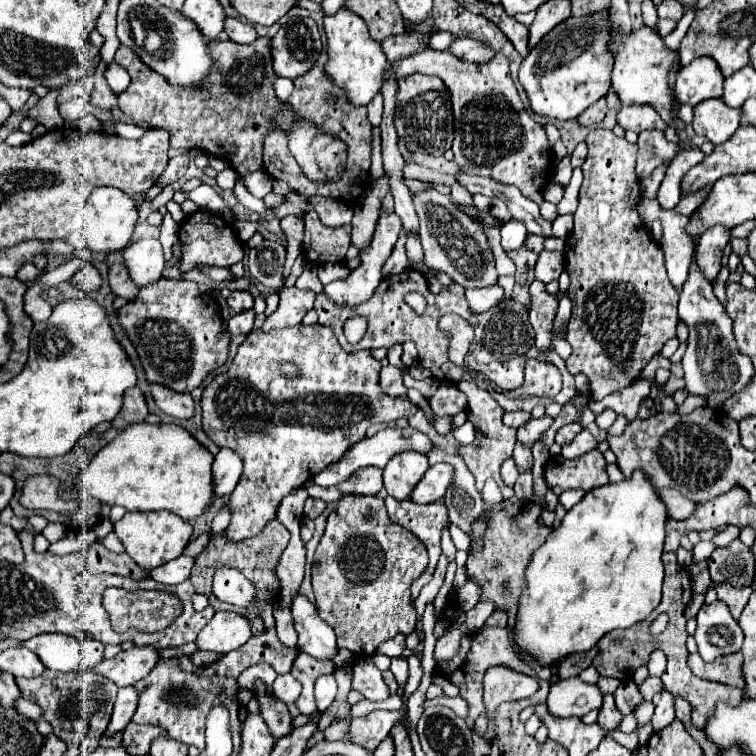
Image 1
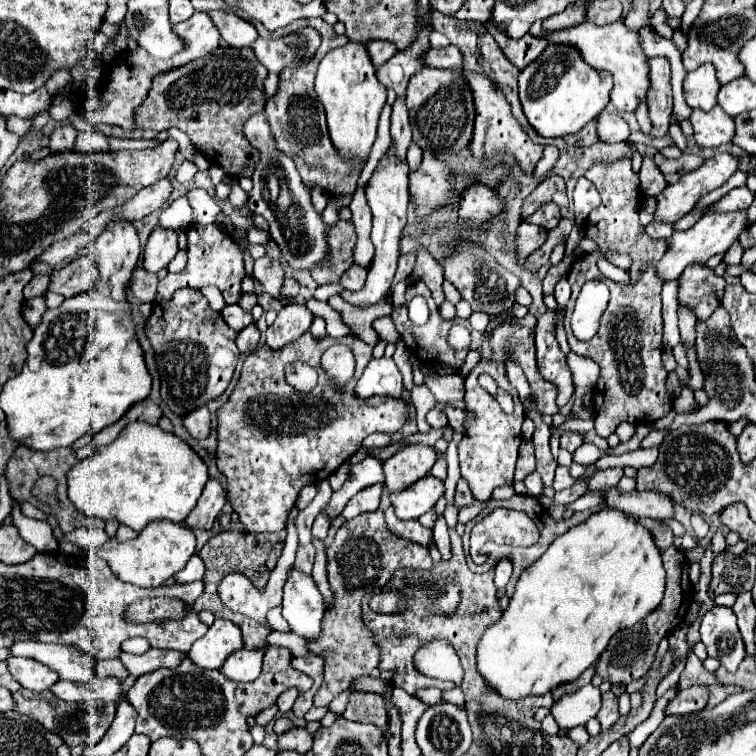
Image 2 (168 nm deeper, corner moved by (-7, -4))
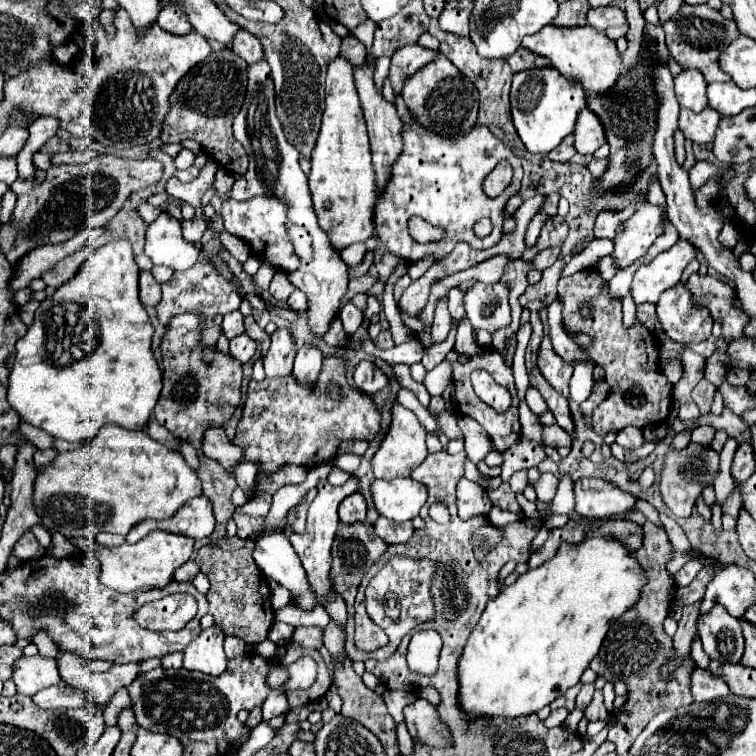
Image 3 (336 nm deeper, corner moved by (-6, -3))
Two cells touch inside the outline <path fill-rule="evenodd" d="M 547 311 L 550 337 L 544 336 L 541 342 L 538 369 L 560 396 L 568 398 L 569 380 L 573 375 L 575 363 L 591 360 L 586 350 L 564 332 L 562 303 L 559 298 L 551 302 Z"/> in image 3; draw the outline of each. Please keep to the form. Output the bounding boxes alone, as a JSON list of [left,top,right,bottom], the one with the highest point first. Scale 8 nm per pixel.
[[547,298,590,366],[538,336,574,398]]

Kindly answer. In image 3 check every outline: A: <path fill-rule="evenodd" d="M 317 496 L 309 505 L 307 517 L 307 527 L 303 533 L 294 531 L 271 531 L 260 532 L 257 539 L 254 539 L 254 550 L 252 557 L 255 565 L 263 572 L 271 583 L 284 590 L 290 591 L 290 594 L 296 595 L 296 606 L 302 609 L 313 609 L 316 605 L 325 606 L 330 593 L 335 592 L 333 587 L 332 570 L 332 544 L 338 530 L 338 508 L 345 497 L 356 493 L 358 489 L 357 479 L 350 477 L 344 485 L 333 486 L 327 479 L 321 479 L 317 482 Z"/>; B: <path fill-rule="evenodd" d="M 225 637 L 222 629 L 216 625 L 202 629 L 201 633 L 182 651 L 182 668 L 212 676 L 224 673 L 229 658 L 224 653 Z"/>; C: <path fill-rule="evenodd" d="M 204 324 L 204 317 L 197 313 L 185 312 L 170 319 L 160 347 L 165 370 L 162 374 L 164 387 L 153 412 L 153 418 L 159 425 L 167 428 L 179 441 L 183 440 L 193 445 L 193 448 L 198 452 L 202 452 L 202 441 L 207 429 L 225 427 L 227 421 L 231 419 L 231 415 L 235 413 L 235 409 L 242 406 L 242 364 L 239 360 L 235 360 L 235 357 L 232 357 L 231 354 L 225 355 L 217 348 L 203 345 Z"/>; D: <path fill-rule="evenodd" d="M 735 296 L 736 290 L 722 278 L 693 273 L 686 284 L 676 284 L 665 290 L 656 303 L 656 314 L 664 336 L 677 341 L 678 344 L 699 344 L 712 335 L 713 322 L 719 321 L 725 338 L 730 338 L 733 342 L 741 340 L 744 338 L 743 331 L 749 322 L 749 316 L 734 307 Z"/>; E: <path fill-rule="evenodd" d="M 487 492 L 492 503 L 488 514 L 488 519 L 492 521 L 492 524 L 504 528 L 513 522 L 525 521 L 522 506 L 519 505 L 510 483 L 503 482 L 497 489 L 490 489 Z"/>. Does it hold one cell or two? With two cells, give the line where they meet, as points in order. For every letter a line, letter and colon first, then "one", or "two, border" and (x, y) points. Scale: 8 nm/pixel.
A: two, border (287, 533), (287, 538), (298, 556), (306, 575), (307, 584), (315, 597), (316, 604)
B: one
C: one
D: two, border (686, 284), (692, 301), (696, 305), (703, 305), (714, 320)
E: two, border (492, 506), (498, 506), (506, 510), (521, 511)

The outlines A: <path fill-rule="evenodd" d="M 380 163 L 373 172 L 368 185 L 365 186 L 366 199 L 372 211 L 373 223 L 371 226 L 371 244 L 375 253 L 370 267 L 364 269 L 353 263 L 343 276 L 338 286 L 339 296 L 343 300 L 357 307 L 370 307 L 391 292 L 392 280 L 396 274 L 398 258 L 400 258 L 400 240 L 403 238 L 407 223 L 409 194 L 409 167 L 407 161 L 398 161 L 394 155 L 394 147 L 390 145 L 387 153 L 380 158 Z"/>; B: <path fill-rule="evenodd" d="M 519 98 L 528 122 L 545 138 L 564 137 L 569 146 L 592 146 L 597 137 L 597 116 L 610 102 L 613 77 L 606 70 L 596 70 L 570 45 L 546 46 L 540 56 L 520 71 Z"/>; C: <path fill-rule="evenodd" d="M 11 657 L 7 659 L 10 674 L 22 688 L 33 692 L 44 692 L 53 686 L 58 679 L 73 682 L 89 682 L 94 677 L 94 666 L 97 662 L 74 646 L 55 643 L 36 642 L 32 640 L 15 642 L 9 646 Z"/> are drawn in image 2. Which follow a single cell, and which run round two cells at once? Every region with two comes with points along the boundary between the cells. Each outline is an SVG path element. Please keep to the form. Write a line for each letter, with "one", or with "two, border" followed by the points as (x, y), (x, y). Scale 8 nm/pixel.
A: two, border (367, 269), (367, 275), (362, 287), (354, 291), (340, 288)
B: two, border (596, 119), (591, 119), (576, 132), (568, 133), (564, 137)
C: two, border (11, 657), (23, 656), (40, 661), (52, 669), (59, 678)

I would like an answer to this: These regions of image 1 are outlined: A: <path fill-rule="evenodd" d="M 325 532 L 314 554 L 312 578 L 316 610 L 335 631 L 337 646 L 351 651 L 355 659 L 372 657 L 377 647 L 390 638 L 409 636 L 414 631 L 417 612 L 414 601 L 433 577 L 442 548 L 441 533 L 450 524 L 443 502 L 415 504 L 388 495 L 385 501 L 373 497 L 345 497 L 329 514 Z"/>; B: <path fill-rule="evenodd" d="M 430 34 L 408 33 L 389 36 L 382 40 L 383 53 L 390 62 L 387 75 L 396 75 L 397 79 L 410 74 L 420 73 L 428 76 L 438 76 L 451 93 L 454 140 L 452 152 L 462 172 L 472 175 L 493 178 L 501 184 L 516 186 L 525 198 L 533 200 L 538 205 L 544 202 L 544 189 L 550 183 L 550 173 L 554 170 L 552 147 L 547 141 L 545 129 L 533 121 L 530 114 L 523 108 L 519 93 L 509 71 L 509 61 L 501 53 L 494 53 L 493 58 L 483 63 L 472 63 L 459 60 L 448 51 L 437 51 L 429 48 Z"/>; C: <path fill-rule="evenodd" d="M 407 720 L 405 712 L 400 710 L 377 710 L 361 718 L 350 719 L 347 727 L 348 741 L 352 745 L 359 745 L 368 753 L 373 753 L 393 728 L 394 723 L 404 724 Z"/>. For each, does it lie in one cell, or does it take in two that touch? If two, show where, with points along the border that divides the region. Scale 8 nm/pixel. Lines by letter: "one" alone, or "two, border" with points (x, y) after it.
A: two, border (384, 501), (388, 517), (411, 532), (426, 549), (427, 566), (410, 585), (413, 601)
B: two, border (428, 48), (400, 57), (390, 63)
C: one

